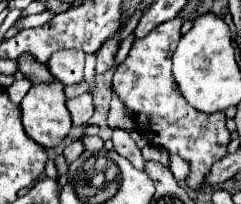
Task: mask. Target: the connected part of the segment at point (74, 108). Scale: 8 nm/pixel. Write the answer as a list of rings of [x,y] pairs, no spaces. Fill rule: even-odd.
[[[83,94],[83,96],[77,96],[73,100],[67,100],[67,110],[71,112],[73,126],[83,126],[93,114],[93,98],[91,98],[91,94]]]

